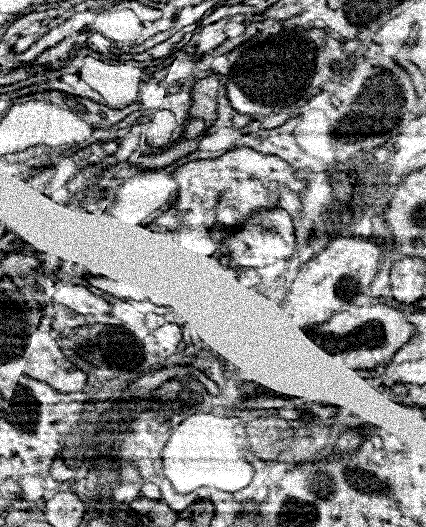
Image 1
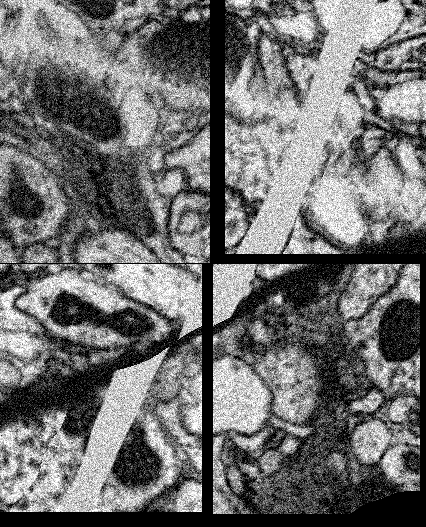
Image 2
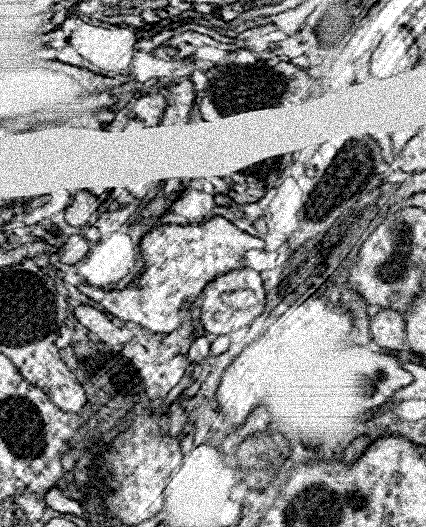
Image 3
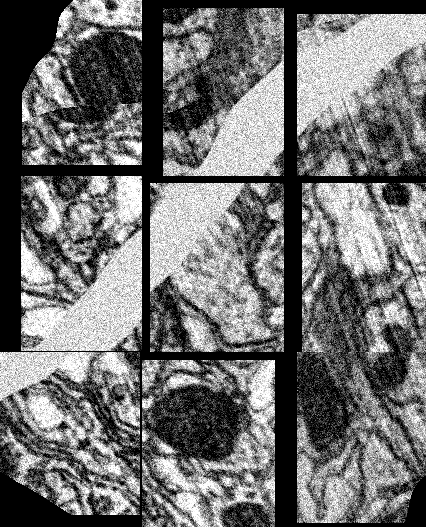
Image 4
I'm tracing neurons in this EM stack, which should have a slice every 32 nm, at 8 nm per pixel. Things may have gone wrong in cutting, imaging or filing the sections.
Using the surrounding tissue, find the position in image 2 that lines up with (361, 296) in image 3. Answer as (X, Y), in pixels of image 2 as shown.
(66, 229)

